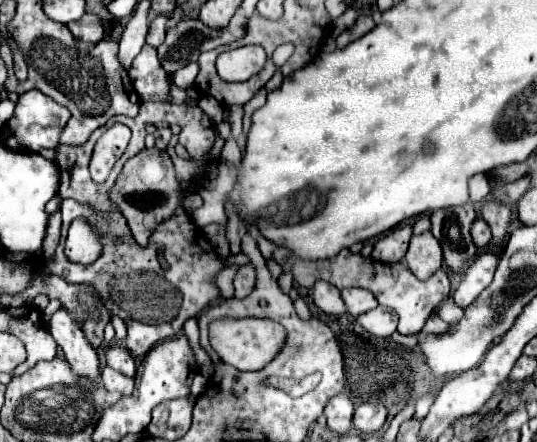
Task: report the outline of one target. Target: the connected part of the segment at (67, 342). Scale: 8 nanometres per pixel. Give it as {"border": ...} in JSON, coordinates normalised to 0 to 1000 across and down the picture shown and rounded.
{"border":[[[108,699],[89,726],[89,749],[101,762],[101,771],[115,785],[134,839],[168,853],[182,871],[186,839],[179,790],[168,785],[168,771],[160,767],[149,731],[134,722],[123,699]]]}

